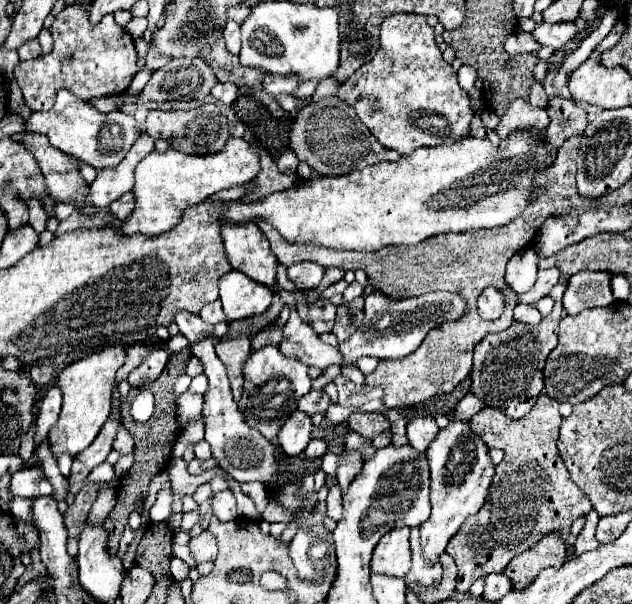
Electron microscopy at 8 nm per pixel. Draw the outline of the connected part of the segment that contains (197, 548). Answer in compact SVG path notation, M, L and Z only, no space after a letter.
M203 531L199 537L191 539L191 553L197 563L213 561L217 557L217 541L209 531Z

